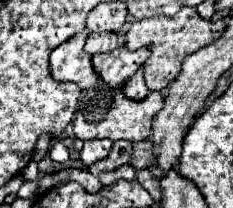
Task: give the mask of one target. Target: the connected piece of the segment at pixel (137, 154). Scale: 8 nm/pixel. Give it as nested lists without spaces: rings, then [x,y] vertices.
[[[152,140],[134,144],[134,152],[132,152],[132,160],[130,160],[130,164],[134,168],[150,168],[150,166],[154,166],[154,160],[156,160],[156,156],[154,156]]]

